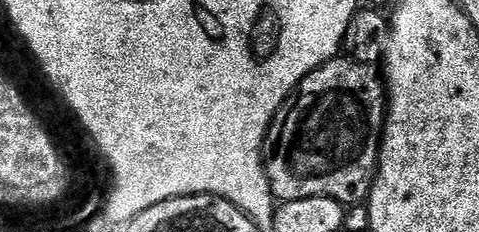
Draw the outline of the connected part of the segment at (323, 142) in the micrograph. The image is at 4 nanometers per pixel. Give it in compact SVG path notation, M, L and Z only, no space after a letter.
M336 58L330 60L329 62L325 62L321 67L317 70L313 70L310 74L305 77L302 82L297 85L297 87L291 89L291 93L289 94L289 98L280 108L277 110L277 114L273 118L273 122L269 126L269 130L267 131L266 138L263 139L263 173L267 175L267 182L271 187L271 195L275 197L276 201L286 202L288 200L300 200L301 198L333 198L338 204L342 204L344 206L355 206L360 202L366 201L367 195L371 192L371 182L375 178L375 173L379 167L379 142L383 139L383 126L385 123L385 113L387 111L387 94L385 91L385 81L383 79L383 73L380 71L378 67L374 64L362 64L361 62L357 62L356 60L349 60L346 58Z

